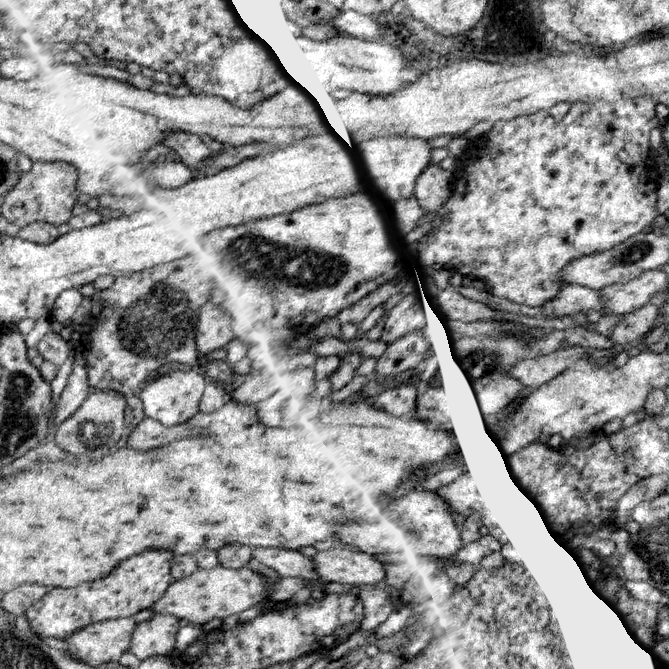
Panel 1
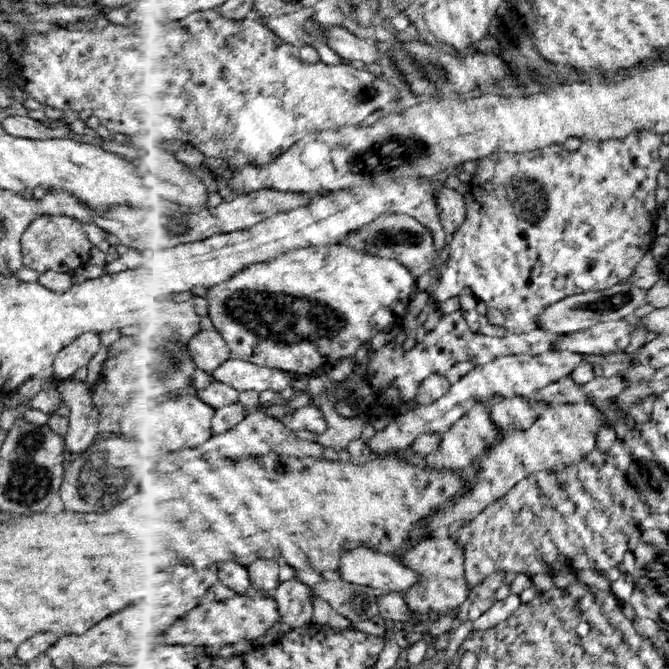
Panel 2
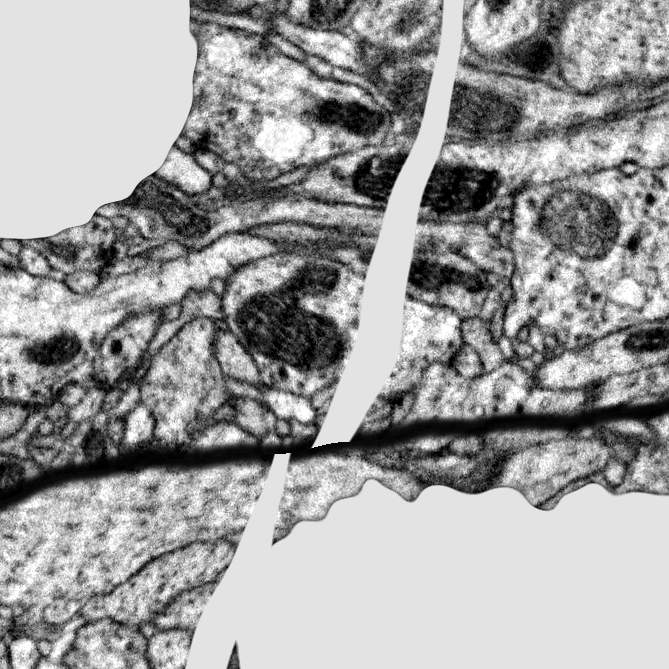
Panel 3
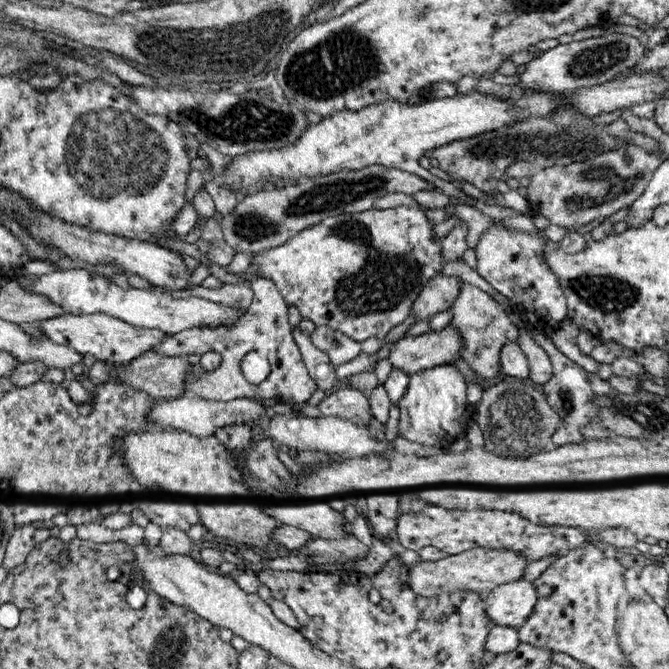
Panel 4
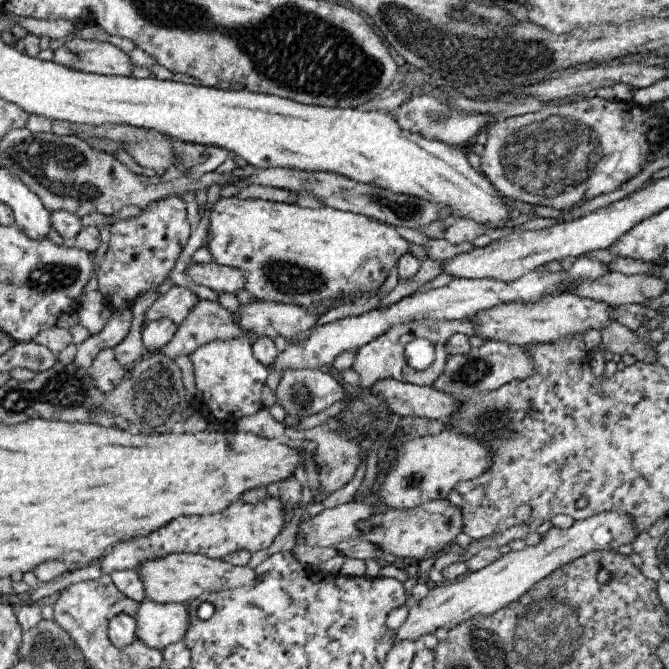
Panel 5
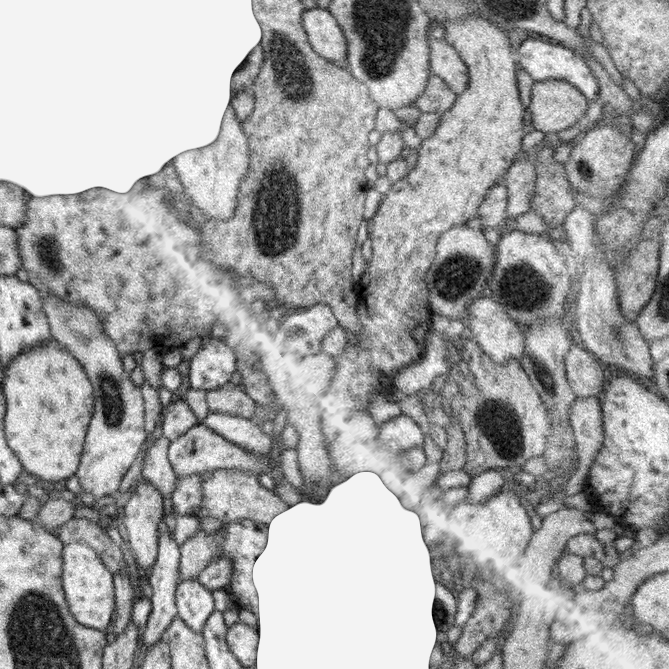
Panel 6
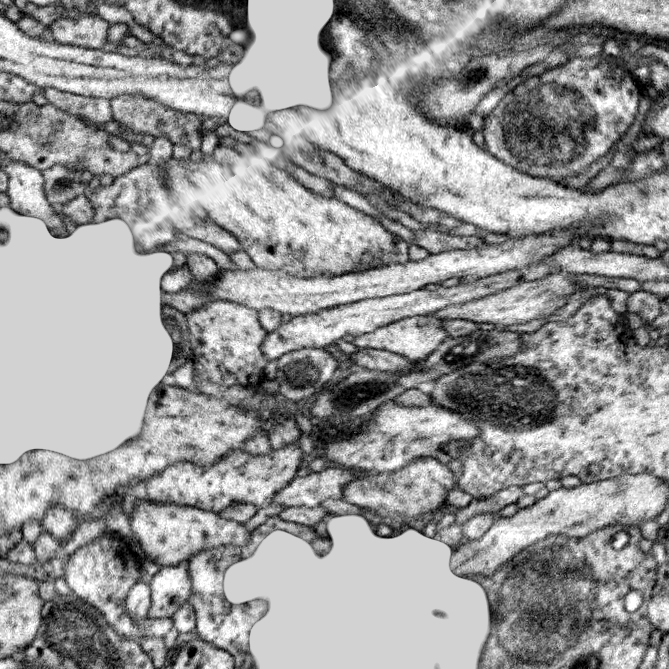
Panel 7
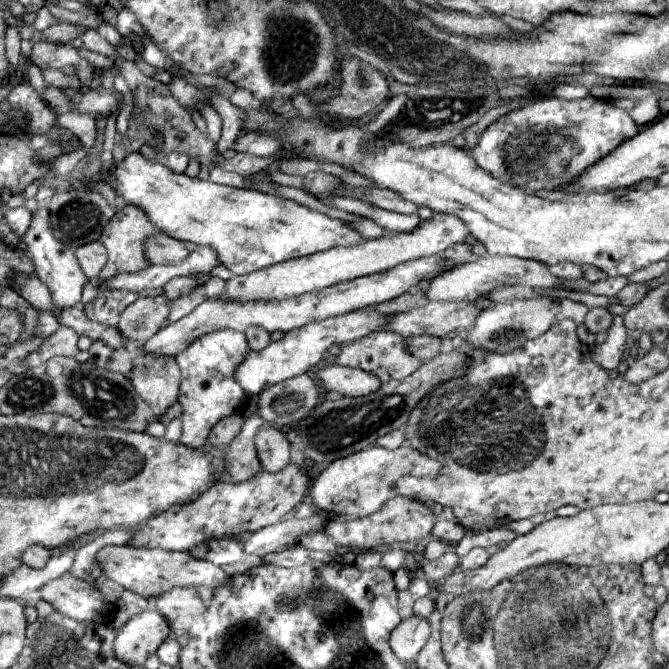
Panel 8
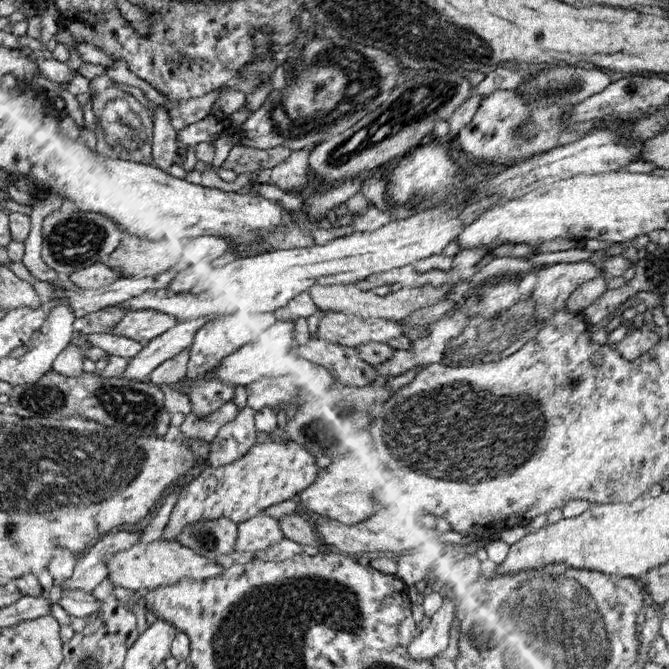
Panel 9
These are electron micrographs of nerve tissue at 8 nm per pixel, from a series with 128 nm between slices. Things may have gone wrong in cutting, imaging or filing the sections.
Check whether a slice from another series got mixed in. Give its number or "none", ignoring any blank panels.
6

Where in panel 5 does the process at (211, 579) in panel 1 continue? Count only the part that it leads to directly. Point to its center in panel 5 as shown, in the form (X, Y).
(181, 578)

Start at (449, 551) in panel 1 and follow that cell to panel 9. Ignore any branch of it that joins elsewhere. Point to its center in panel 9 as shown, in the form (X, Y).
(392, 531)

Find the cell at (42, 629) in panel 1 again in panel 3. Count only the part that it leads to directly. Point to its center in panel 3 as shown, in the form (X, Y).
(142, 598)

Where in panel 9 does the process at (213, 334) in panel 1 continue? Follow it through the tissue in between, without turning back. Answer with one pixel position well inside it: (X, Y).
(136, 259)

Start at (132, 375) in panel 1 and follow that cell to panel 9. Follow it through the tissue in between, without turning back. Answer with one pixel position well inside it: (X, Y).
(143, 326)

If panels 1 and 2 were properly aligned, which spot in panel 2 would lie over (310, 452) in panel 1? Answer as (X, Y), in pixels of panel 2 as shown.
(333, 479)

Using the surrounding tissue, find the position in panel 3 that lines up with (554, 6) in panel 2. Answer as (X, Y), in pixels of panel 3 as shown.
(592, 37)

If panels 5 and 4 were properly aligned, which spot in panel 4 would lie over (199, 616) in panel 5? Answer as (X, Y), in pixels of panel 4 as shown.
(482, 604)

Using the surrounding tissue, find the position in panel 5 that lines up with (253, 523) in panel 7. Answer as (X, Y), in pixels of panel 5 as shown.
(246, 566)

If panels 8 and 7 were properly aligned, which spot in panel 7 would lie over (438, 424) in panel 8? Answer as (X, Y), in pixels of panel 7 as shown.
(448, 392)

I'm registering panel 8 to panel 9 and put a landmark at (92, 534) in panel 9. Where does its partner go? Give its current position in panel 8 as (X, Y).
(68, 526)

